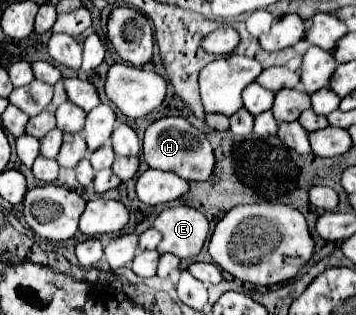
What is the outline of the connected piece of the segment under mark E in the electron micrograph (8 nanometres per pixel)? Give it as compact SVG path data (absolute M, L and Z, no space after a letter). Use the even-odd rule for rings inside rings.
M169 206L155 218L153 228L163 236L157 246L161 254L171 252L181 260L191 260L205 244L209 220L191 206Z

